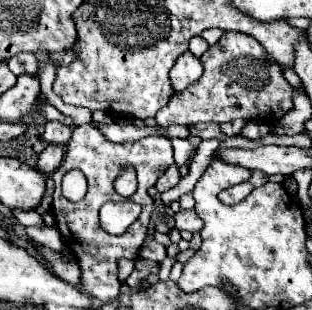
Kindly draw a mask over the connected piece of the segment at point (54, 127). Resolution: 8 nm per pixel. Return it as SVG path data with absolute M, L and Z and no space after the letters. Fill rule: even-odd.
M47 122L45 124L43 138L49 144L61 144L61 146L65 146L69 142L69 136L71 136L71 128L69 126L65 126L61 122Z

